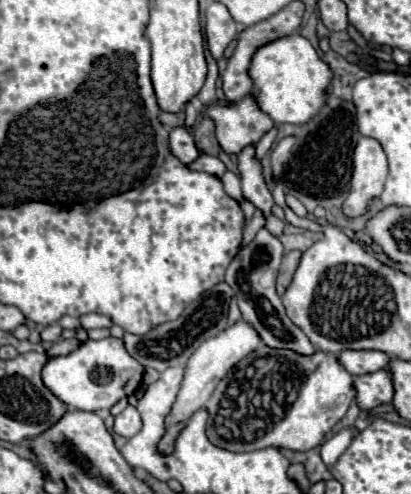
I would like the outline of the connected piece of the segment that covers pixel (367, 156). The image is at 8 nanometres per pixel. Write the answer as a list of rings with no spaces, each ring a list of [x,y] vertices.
[[[360,138],[358,140],[358,144],[354,148],[352,164],[354,164],[354,168],[352,168],[352,178],[350,178],[350,194],[348,194],[348,198],[342,204],[342,212],[350,220],[356,218],[356,216],[362,216],[368,210],[370,202],[382,194],[384,180],[388,176],[386,154],[384,154],[384,150],[380,148],[380,144],[374,138]]]

